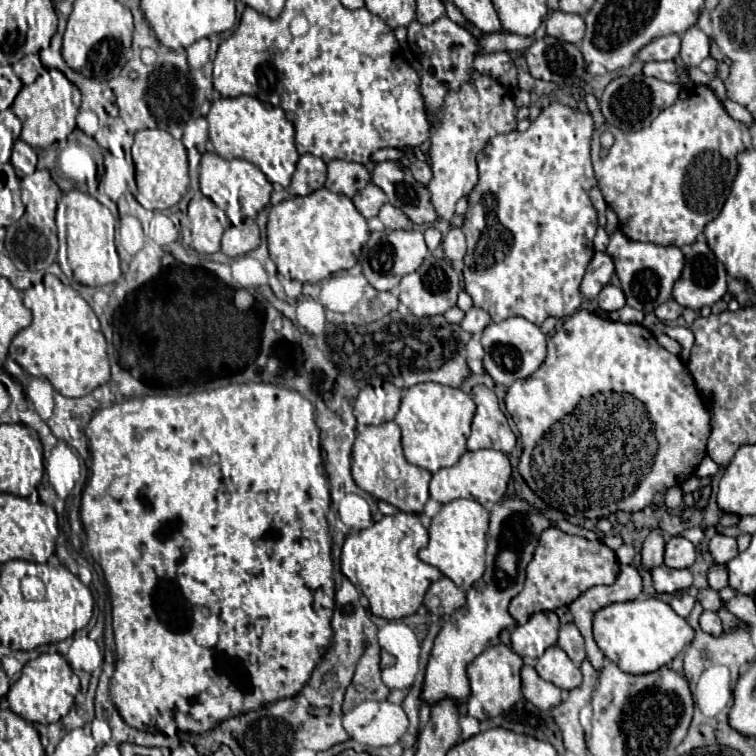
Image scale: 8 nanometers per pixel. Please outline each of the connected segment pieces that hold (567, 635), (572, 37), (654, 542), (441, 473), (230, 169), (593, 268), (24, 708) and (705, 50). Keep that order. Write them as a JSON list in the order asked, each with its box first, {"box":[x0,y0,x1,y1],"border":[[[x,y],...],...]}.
[{"box":[558,624,586,664],"border":[[[564,624],[560,626],[560,634],[558,634],[558,646],[568,654],[568,658],[576,664],[580,664],[586,658],[586,650],[584,650],[584,638],[580,634],[580,630],[574,624]]]},{"box":[546,10,584,44],"border":[[[552,10],[552,14],[546,20],[546,32],[548,36],[560,38],[564,42],[572,42],[572,44],[580,44],[584,38],[584,18],[578,14],[568,14],[562,10]]]},{"box":[642,528,666,570],"border":[[[662,528],[650,530],[650,534],[648,534],[648,538],[644,540],[644,546],[642,546],[642,564],[644,564],[644,568],[650,570],[650,568],[662,564],[664,546],[666,546],[666,538],[664,538]]]},{"box":[430,448,510,504],"border":[[[492,448],[466,452],[458,460],[458,464],[450,468],[440,468],[436,474],[432,474],[430,496],[440,504],[452,502],[456,498],[474,498],[480,504],[494,504],[506,494],[508,480],[510,480],[510,460],[504,452]]]},{"box":[200,152,272,231],"border":[[[206,152],[200,160],[200,190],[216,204],[216,218],[225,231],[232,224],[238,226],[246,218],[256,218],[256,214],[270,202],[272,184],[260,168],[246,160],[224,160],[218,154]]]},{"box":[580,252,614,302],"border":[[[596,252],[580,284],[580,294],[584,294],[584,298],[590,302],[596,300],[598,292],[602,290],[602,286],[610,282],[612,274],[614,274],[614,260],[604,252]]]},{"box":[8,654,80,724],"border":[[[40,654],[38,658],[24,664],[20,678],[10,686],[8,702],[10,710],[22,716],[28,722],[38,724],[52,724],[58,722],[68,710],[74,706],[74,696],[80,690],[80,680],[68,666],[62,654]]]},{"box":[680,26,710,68],"border":[[[698,26],[688,28],[682,34],[682,50],[680,50],[680,58],[682,58],[684,66],[686,68],[694,68],[708,54],[710,54],[710,40],[708,40],[708,36]]]}]

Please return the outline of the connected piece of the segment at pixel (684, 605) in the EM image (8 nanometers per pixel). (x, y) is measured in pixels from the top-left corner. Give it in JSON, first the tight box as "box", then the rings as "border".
{"box":[670,592,696,618],"border":[[[680,592],[680,594],[676,594],[676,596],[672,598],[670,606],[674,608],[674,612],[676,612],[676,614],[680,614],[682,618],[688,618],[688,614],[690,614],[690,610],[692,610],[694,602],[696,602],[696,600],[694,600],[690,594]]]}

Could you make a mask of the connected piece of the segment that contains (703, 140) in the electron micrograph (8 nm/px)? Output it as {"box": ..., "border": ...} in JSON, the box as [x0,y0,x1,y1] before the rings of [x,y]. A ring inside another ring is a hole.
{"box":[592,86,748,248],"border":[[[684,86],[678,100],[662,110],[648,128],[642,128],[638,132],[622,132],[608,124],[598,126],[592,134],[594,174],[606,204],[618,216],[622,234],[638,242],[652,242],[660,246],[672,244],[680,248],[694,244],[704,226],[720,214],[722,204],[730,194],[732,180],[738,172],[736,154],[746,150],[742,144],[742,134],[746,130],[748,128],[742,122],[728,116],[722,102],[708,86]],[[602,132],[614,134],[614,144],[604,158],[600,156]]]}

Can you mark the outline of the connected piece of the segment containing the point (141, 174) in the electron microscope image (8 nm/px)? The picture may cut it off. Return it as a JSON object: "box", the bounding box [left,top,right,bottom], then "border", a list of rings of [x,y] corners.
{"box":[132,130,188,210],"border":[[[140,130],[134,136],[132,159],[138,186],[135,198],[145,209],[166,210],[180,202],[188,190],[188,158],[180,140],[166,130]]]}

